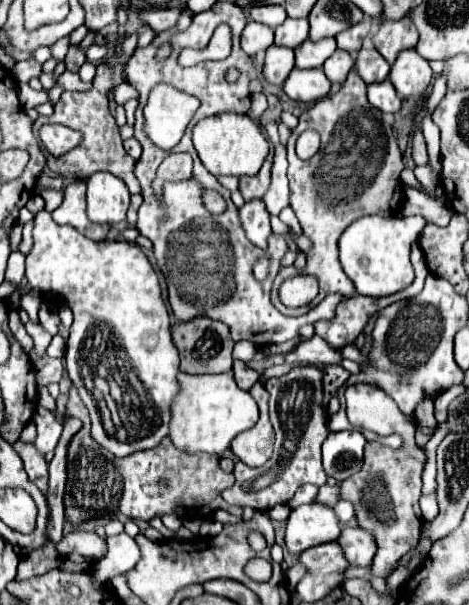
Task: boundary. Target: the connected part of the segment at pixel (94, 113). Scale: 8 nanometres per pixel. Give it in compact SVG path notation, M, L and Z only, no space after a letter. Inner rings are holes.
M105 63L97 65L97 73L93 79L93 87L89 91L65 91L61 95L61 99L55 103L55 113L51 117L39 117L33 125L33 133L37 135L39 127L45 123L57 123L57 125L65 125L71 129L79 129L83 133L83 143L79 147L75 147L73 151L61 155L61 157L53 157L49 153L45 153L47 157L47 167L55 173L61 175L65 179L87 179L91 173L97 171L109 171L115 177L123 179L129 187L131 193L141 193L139 181L133 173L135 167L135 159L131 155L127 155L127 151L123 149L123 139L119 135L119 127L109 111L109 89L115 85L115 75L117 75L117 85L121 83L121 75L123 75L125 65L117 63L117 73L115 69L107 67Z

